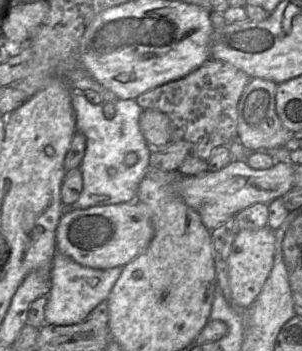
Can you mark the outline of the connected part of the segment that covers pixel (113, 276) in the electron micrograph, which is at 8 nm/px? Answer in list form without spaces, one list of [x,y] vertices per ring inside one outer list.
[[[57,252],[51,269],[51,289],[45,307],[45,324],[66,326],[85,321],[95,307],[107,300],[122,269],[121,266],[103,270],[85,267]]]

